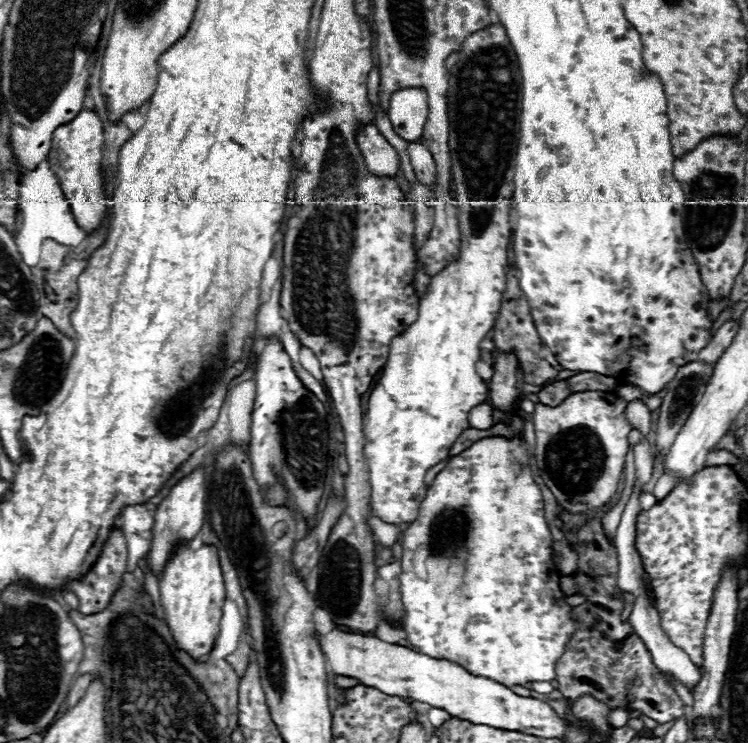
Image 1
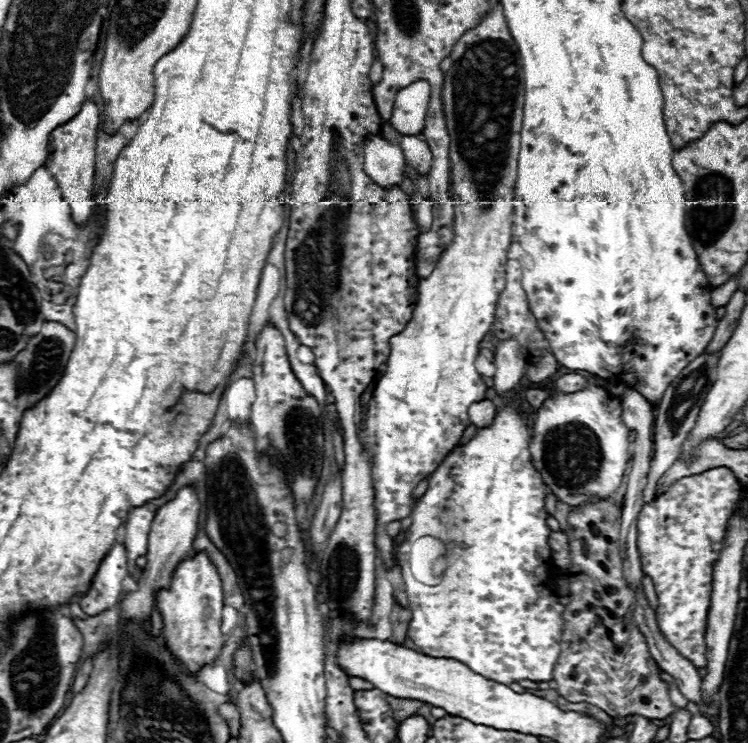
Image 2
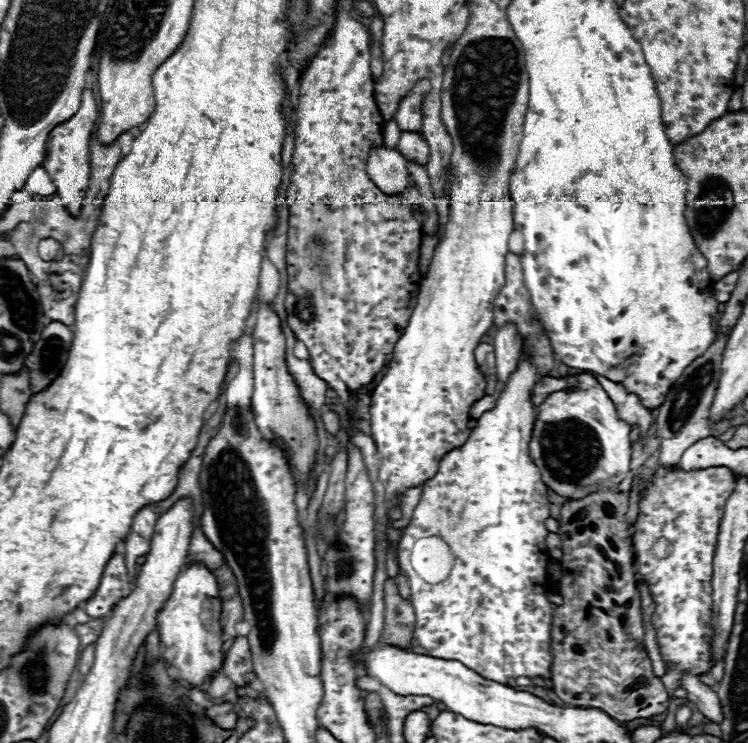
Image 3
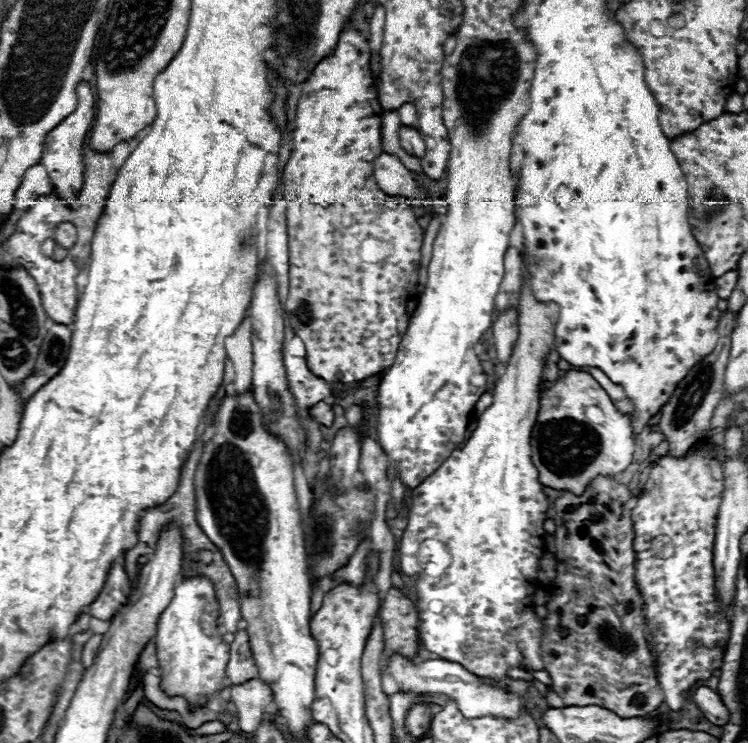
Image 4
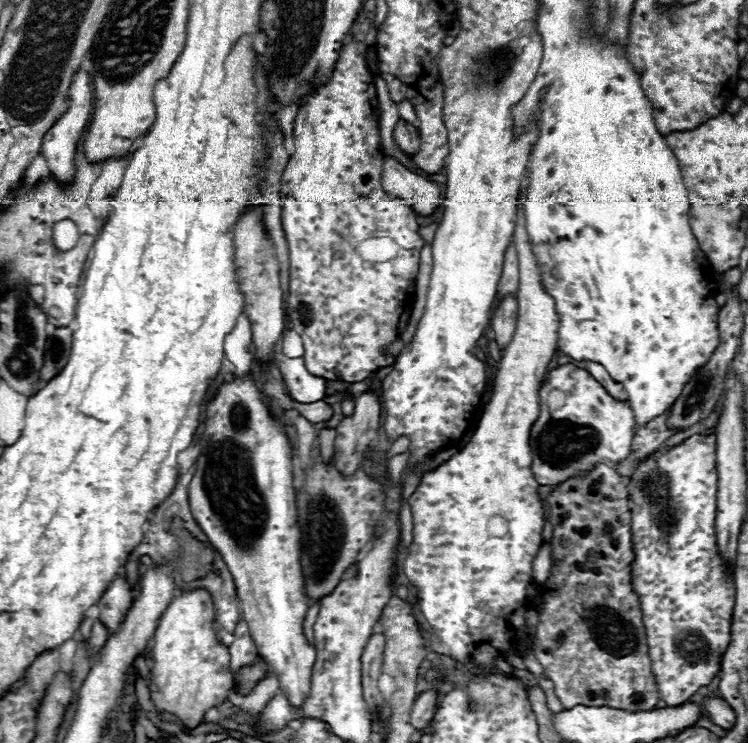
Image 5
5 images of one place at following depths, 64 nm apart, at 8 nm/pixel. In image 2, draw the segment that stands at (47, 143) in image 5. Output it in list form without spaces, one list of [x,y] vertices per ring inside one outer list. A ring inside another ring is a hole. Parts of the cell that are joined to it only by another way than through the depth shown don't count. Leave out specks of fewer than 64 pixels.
[[[84,100],[80,112],[58,126],[50,134],[50,154],[46,158],[48,172],[56,178],[58,190],[72,210],[72,220],[84,224],[92,214],[92,184],[94,184],[94,164],[96,164],[96,136],[100,128],[100,112],[92,100]]]

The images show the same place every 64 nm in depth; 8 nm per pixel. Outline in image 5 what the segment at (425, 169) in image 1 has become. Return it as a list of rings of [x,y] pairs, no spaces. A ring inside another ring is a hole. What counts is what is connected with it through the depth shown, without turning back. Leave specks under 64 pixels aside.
[[[398,120],[394,126],[394,140],[396,144],[406,152],[406,154],[414,154],[420,148],[420,136],[418,136],[418,128],[412,126],[406,120]]]

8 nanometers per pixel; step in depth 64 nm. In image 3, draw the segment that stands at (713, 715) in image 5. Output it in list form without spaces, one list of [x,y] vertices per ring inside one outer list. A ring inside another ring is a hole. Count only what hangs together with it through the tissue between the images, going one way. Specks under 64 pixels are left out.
[[[682,676],[682,688],[688,692],[688,700],[696,704],[696,708],[710,720],[710,722],[716,722],[720,724],[724,720],[724,714],[722,714],[722,706],[720,706],[720,700],[716,696],[716,692],[702,684],[696,676]]]

